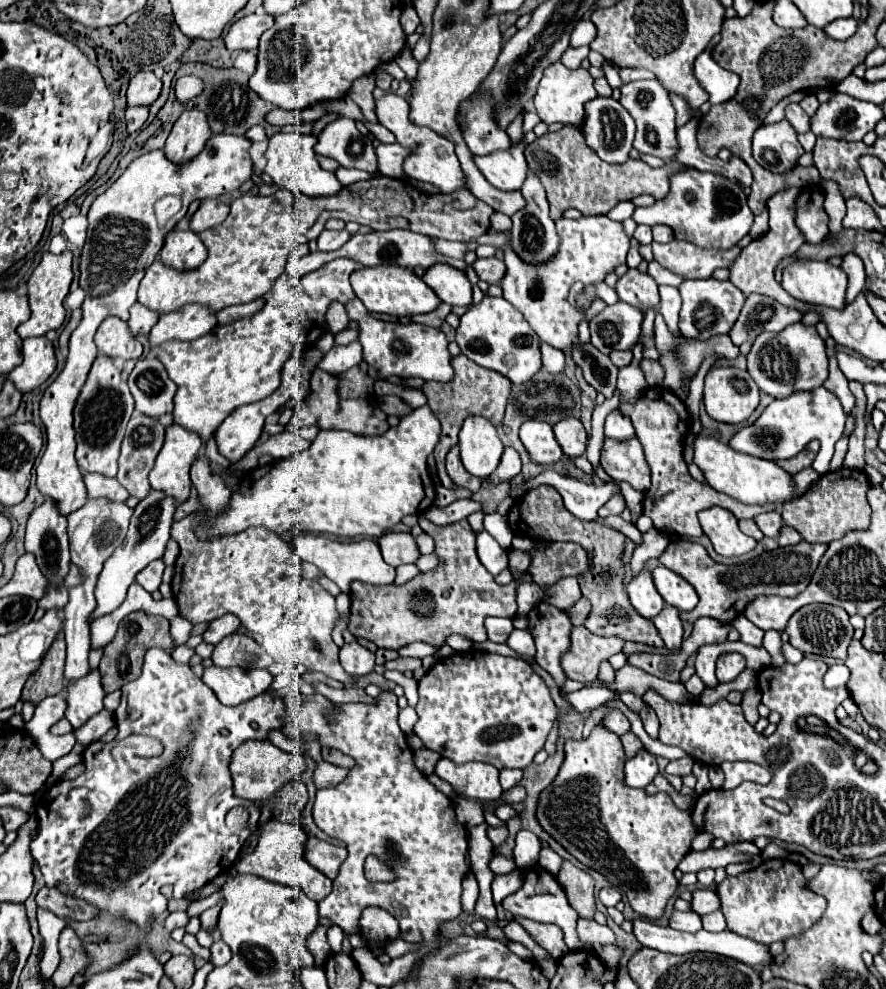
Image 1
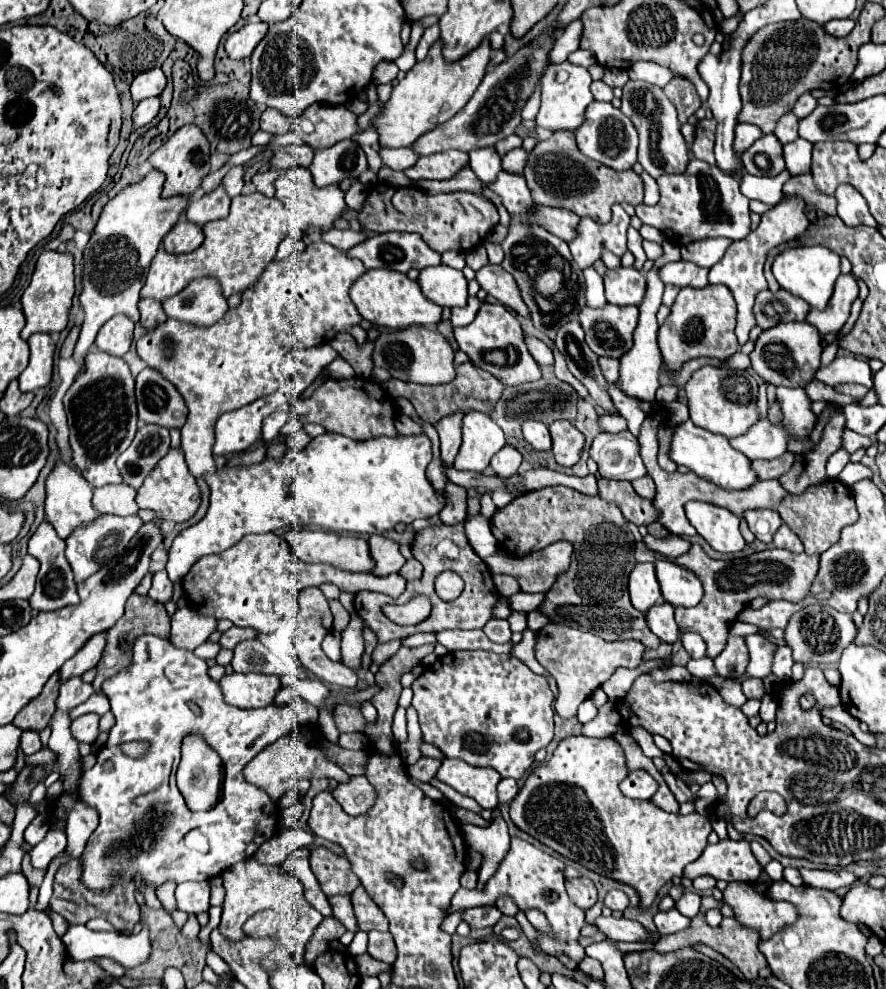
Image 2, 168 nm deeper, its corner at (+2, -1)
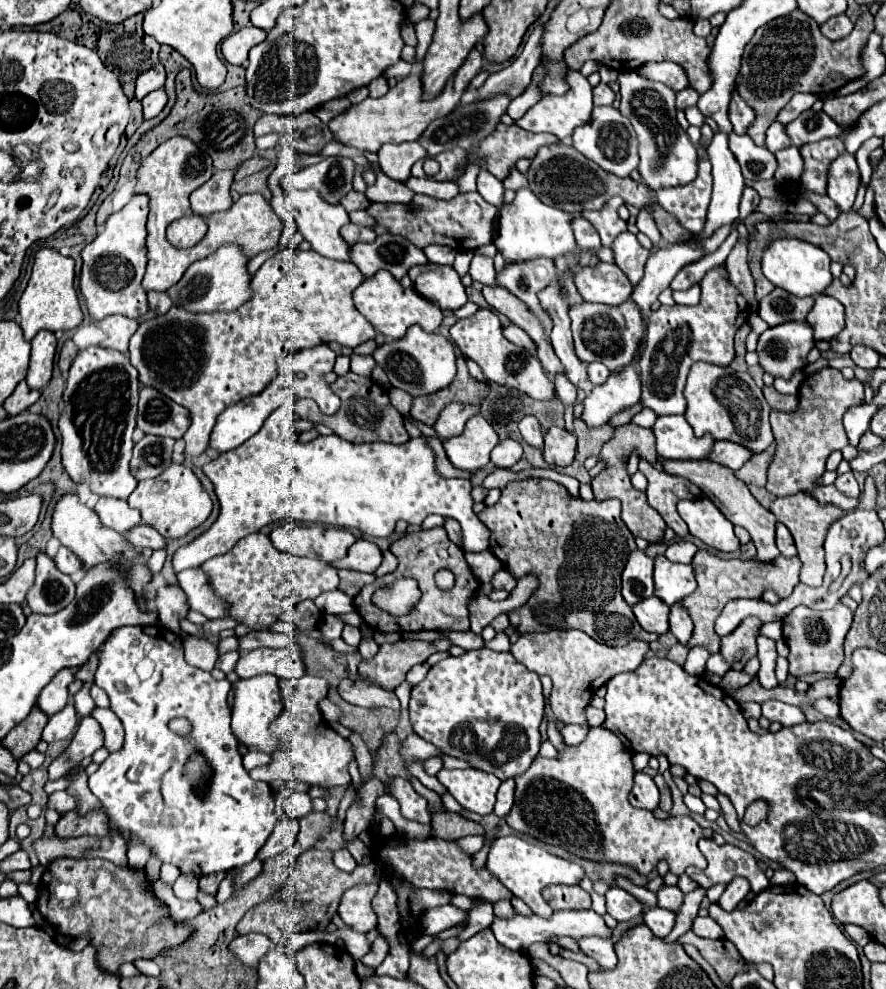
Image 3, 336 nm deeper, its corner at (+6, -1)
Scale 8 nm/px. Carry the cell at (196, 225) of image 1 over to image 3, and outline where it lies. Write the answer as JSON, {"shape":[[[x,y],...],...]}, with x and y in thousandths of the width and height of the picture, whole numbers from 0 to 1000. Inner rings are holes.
{"shape":[[[266,170],[242,174],[239,180],[230,188],[226,188],[223,192],[219,192],[214,196],[217,214],[221,218],[235,220],[242,214],[253,214],[253,212],[257,212],[262,208],[260,188],[262,188],[264,174],[266,174]]]}

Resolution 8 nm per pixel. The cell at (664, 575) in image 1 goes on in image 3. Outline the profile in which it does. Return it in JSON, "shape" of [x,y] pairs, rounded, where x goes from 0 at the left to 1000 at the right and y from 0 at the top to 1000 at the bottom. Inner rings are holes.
{"shape":[[[752,562],[738,564],[738,590],[740,603],[754,613],[767,609],[786,597],[786,584],[781,572],[763,570],[752,566]]]}

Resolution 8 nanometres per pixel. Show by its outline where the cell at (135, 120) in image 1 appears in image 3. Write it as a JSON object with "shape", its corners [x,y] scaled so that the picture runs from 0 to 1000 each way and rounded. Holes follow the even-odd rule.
{"shape":[[[181,89],[181,91],[174,91],[169,93],[167,97],[160,99],[160,113],[163,113],[163,121],[169,121],[174,117],[178,117],[183,113],[183,109],[187,107],[187,93]]]}

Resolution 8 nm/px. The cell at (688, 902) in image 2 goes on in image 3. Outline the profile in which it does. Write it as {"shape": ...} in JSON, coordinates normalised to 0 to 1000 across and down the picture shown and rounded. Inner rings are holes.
{"shape":[[[749,896],[740,906],[743,906],[743,916],[758,922],[765,922],[767,916],[772,914],[772,902],[765,896]]]}

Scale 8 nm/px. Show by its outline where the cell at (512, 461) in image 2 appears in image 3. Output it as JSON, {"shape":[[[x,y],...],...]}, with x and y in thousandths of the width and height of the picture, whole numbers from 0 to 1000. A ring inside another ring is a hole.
{"shape":[[[564,445],[553,459],[553,465],[562,473],[578,473],[589,463],[589,451],[582,445]]]}

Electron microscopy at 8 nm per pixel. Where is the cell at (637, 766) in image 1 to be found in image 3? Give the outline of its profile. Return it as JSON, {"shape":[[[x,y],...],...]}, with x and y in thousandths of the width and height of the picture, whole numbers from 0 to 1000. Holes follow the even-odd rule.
{"shape":[[[718,781],[716,785],[716,795],[711,799],[709,805],[711,813],[718,817],[729,817],[729,819],[738,819],[743,817],[743,809],[745,809],[745,801],[743,795],[738,793],[738,789],[727,783],[727,781]]]}

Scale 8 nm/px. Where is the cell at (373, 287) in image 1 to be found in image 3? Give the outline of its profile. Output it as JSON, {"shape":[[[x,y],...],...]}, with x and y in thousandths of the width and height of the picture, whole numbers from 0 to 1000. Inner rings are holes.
{"shape":[[[427,273],[422,281],[413,281],[402,293],[400,293],[400,307],[406,313],[406,317],[438,344],[454,342],[460,334],[460,330],[472,328],[481,336],[492,336],[492,332],[499,326],[499,313],[490,307],[483,305],[479,299],[470,297],[467,291],[456,291],[442,277],[436,273]]]}

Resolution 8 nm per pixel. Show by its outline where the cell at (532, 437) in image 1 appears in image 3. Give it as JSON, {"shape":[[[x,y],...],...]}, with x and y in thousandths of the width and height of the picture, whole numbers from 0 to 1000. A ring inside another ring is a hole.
{"shape":[[[591,421],[585,429],[589,443],[603,451],[603,453],[612,453],[614,451],[614,439],[612,439],[612,431],[603,421]]]}

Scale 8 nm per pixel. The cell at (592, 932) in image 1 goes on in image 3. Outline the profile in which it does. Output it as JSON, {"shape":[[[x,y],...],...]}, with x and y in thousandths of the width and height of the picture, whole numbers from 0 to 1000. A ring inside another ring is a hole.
{"shape":[[[788,898],[788,900],[779,902],[779,904],[774,904],[772,914],[770,914],[767,920],[763,922],[763,936],[761,936],[761,940],[749,948],[749,952],[763,952],[763,948],[770,946],[770,944],[779,938],[781,930],[783,930],[786,924],[788,924],[788,918],[790,918],[790,912],[792,912],[795,904],[797,904],[795,898]]]}

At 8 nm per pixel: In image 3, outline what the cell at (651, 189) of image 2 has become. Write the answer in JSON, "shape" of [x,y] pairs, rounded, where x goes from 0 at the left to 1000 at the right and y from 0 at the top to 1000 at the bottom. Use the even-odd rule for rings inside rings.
{"shape":[[[736,210],[722,212],[718,229],[720,229],[720,233],[722,233],[725,237],[729,237],[729,239],[736,243],[738,251],[747,251],[747,249],[749,249],[749,247],[747,247],[747,239],[745,239],[745,235],[743,235],[743,231],[740,231],[740,224],[738,224],[738,220],[736,220],[736,214],[738,214]]]}

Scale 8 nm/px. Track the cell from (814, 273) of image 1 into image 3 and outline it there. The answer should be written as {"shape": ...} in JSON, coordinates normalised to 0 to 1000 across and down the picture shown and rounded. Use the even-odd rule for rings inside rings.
{"shape":[[[880,241],[874,243],[860,259],[860,275],[862,279],[878,291],[901,299],[901,301],[910,301],[910,299],[923,299],[928,297],[937,285],[939,285],[939,275],[937,275],[937,259],[914,247],[914,245],[905,245],[905,243],[896,243],[896,241]]]}

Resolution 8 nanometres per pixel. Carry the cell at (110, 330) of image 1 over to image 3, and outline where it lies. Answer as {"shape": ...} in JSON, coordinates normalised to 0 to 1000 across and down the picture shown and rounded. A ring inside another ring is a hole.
{"shape":[[[122,320],[113,326],[108,326],[108,330],[117,336],[117,344],[113,346],[113,350],[142,358],[144,356],[144,344],[153,336],[156,326],[147,324],[142,320]]]}

